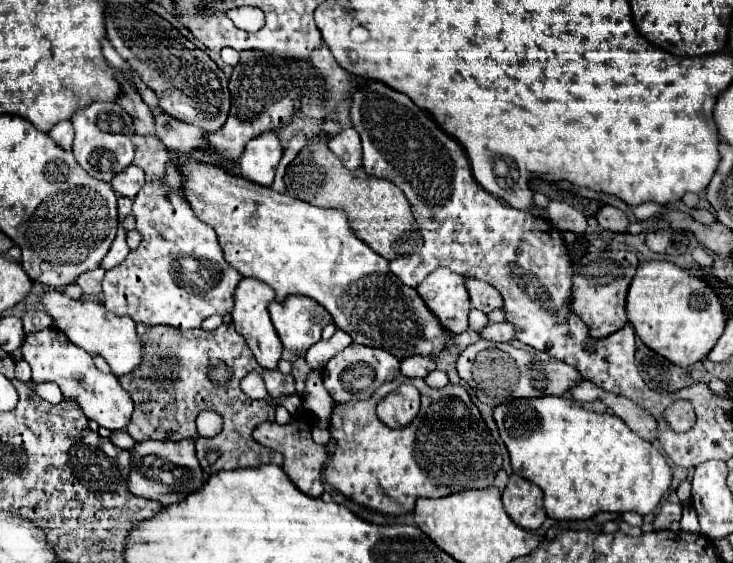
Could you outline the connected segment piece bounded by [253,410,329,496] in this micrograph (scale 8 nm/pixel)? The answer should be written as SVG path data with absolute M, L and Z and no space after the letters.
M303 410L301 414L293 416L293 420L287 424L263 422L255 428L253 436L263 446L283 454L283 470L301 492L305 492L307 496L321 496L323 494L323 478L321 476L323 476L323 466L325 466L329 454L327 454L325 444L317 444L311 438L311 430L315 426L315 420L307 420L307 418L315 418L315 416L311 416L307 410Z

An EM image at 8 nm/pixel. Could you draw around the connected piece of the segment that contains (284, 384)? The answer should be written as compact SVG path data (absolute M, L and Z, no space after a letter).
M259 366L259 374L261 374L271 398L277 398L281 394L295 394L293 376L285 376L279 370L265 370L261 366Z

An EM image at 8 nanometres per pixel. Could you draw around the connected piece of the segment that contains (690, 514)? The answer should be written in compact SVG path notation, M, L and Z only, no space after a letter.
M685 508L683 510L683 518L681 518L681 530L689 530L689 532L699 532L699 522L697 522L697 514L693 508Z

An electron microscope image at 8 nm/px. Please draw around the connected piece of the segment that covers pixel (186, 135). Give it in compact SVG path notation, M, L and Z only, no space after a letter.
M163 110L155 112L155 126L157 126L157 136L171 152L187 154L195 148L205 146L205 134L207 134L205 130L179 122L179 120L171 118L169 114L165 114Z

